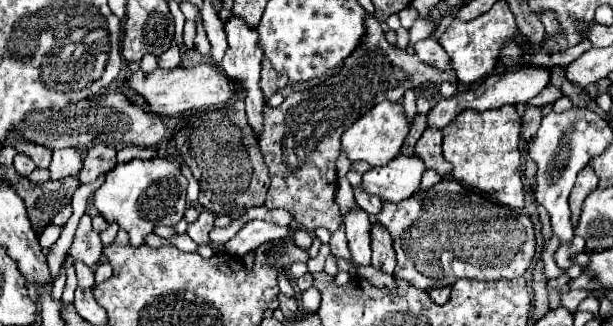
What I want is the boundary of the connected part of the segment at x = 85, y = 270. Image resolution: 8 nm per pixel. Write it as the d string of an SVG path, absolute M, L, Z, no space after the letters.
M76 261L75 272L80 287L86 289L92 289L94 287L94 272L90 267L80 261Z

